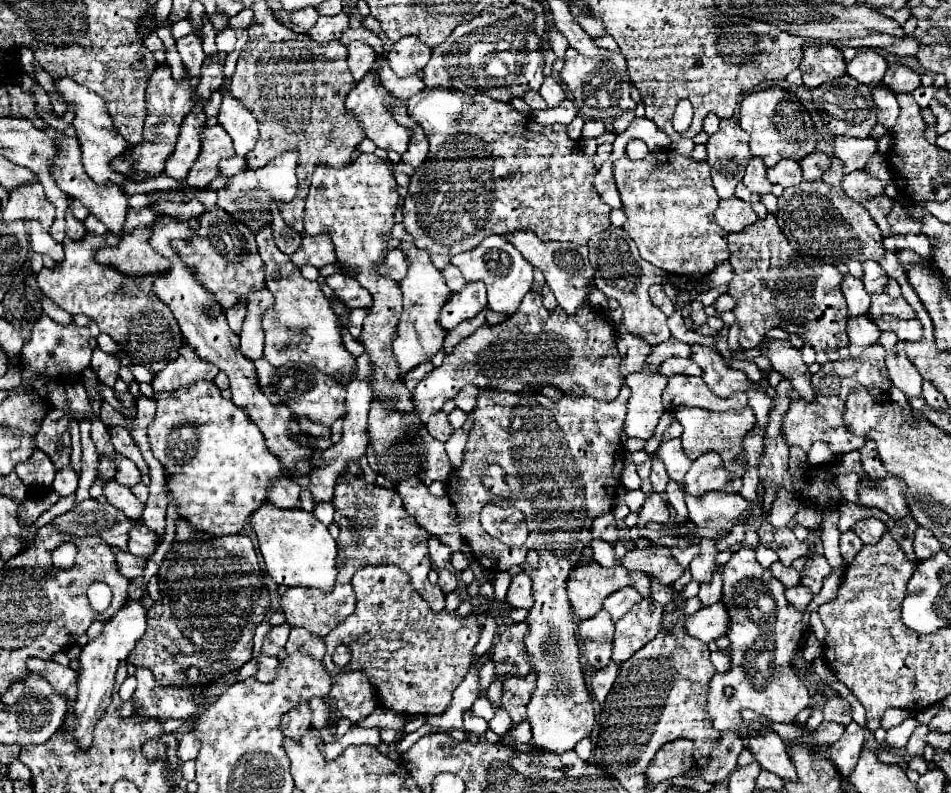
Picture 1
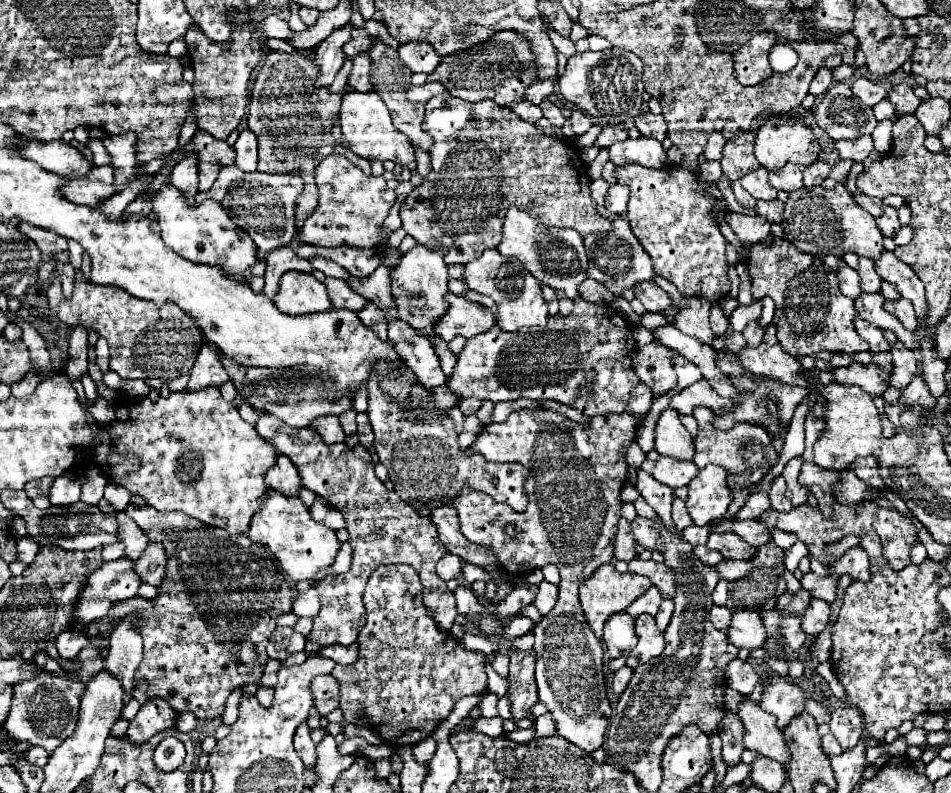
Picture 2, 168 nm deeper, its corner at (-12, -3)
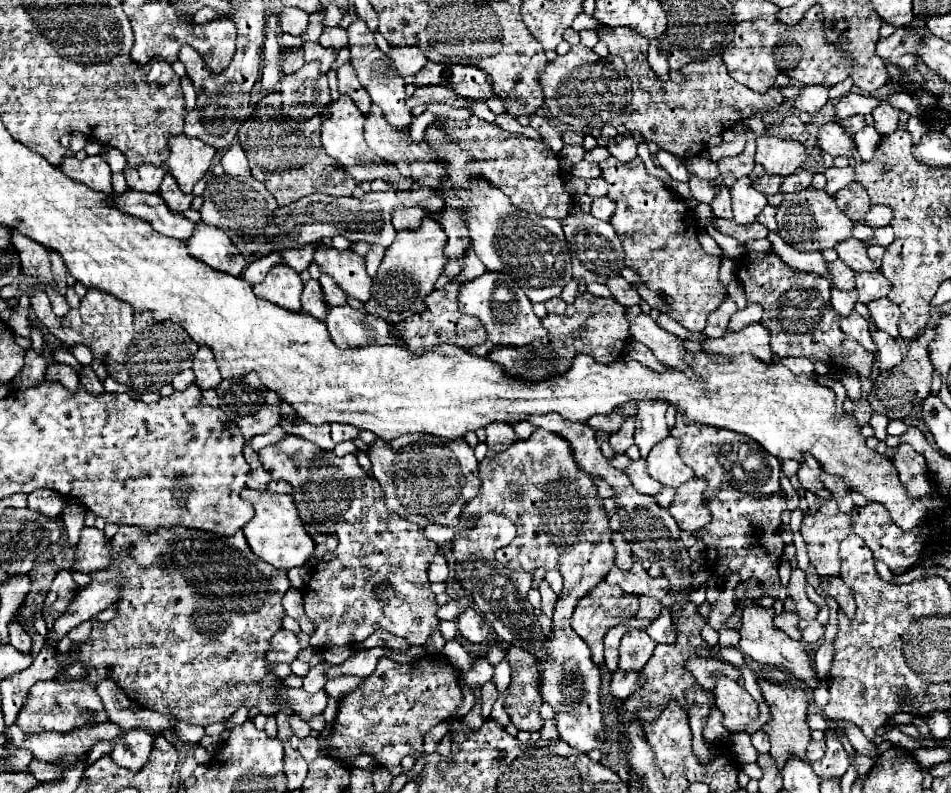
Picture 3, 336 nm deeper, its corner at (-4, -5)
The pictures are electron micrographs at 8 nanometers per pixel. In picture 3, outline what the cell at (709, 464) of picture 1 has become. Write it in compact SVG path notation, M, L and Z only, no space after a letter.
M691 478L677 488L677 494L669 506L669 514L675 518L681 530L697 532L711 520L707 502L703 498L705 488L707 482L703 478Z

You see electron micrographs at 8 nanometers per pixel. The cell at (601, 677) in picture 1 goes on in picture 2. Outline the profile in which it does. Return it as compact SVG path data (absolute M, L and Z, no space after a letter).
M623 666L621 670L615 672L615 676L613 676L613 684L611 684L615 696L621 696L621 694L623 694L623 690L625 690L627 684L629 684L631 674L633 674L633 668L629 668L629 666Z

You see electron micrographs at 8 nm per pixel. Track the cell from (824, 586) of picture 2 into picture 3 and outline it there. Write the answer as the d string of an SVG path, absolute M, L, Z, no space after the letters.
M793 570L789 586L787 586L787 600L785 600L785 610L799 614L799 618L817 618L817 606L807 598L805 594L805 572L803 570Z

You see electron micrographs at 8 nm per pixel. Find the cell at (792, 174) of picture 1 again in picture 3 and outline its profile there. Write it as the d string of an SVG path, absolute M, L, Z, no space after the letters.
M755 164L755 168L753 168L753 172L749 174L749 178L751 178L753 188L755 188L757 192L765 194L765 196L777 194L777 192L779 192L779 188L781 188L781 182L783 182L783 178L781 178L781 176L771 176L771 174L763 172L761 164Z

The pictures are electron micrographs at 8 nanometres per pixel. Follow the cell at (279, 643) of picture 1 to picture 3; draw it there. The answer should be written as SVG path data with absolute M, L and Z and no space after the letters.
M281 628L271 640L271 650L267 654L267 662L269 664L277 664L277 662L291 664L297 658L299 650L301 650L301 646L299 646L297 636L293 632Z

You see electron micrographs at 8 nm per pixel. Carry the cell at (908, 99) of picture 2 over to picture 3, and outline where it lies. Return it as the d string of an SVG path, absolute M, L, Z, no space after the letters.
M885 100L871 112L873 120L875 120L875 130L883 136L891 134L897 130L897 122L899 122L899 110L895 110L893 106L889 106Z

